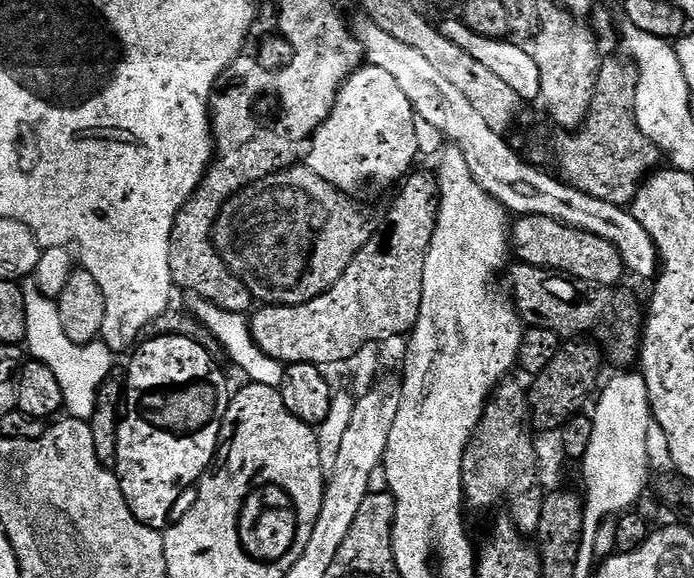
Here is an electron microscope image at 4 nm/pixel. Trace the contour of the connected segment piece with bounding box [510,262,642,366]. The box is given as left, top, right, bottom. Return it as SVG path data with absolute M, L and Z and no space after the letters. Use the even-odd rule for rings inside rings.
M526 262L513 263L511 299L520 319L534 328L554 330L562 338L576 338L596 328L604 339L606 356L616 364L632 366L637 363L642 339L642 308L632 296L615 296L612 288L602 288L577 280L547 268L530 266ZM608 347L608 352L607 348Z

